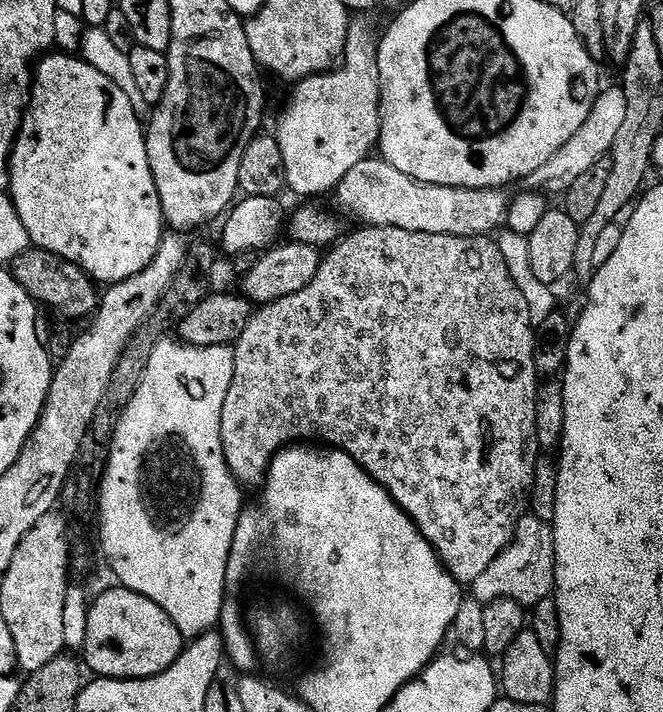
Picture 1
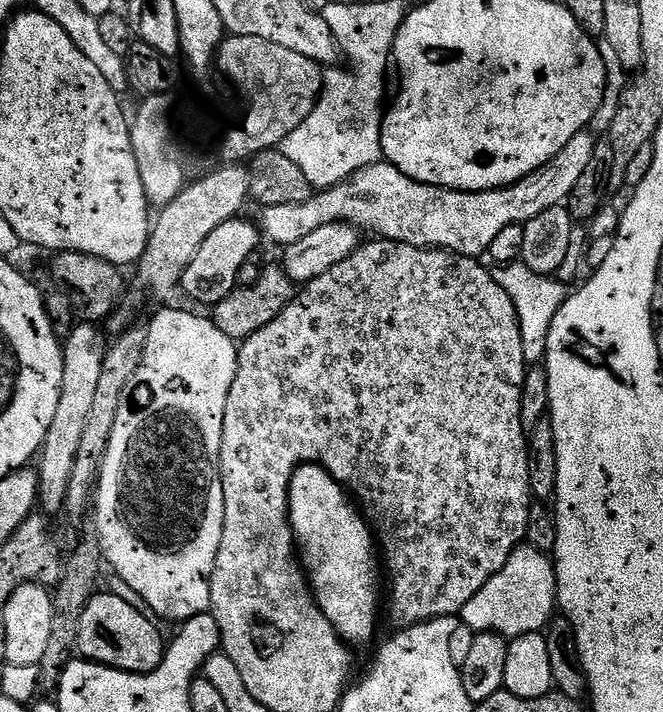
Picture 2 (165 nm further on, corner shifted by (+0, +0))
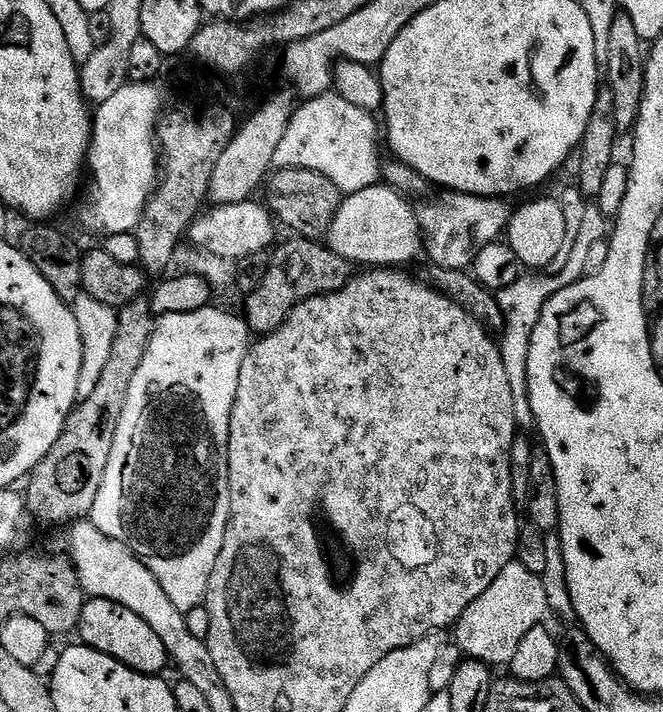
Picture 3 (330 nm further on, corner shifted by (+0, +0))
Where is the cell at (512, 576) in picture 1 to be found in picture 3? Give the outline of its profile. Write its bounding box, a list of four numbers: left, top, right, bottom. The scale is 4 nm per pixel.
[454,562,548,666]

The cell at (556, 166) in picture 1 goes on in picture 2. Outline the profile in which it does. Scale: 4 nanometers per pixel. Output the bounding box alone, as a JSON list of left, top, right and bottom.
[258,130,597,258]

